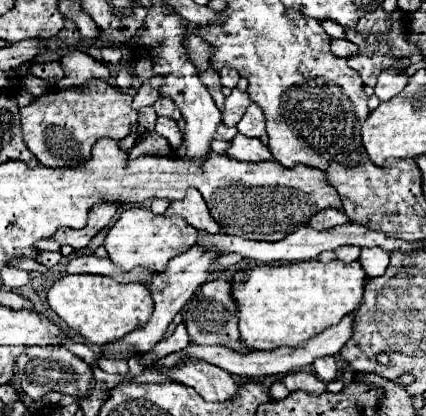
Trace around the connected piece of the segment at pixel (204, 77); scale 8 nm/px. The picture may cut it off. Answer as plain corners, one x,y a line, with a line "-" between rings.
207,68
207,70
199,72
199,78
201,78
201,82
209,88
209,94
211,94
211,98
215,100
215,104
217,104
219,108
223,108
223,100
225,100
225,96
223,96
223,92
221,92
219,74
217,74
213,68

